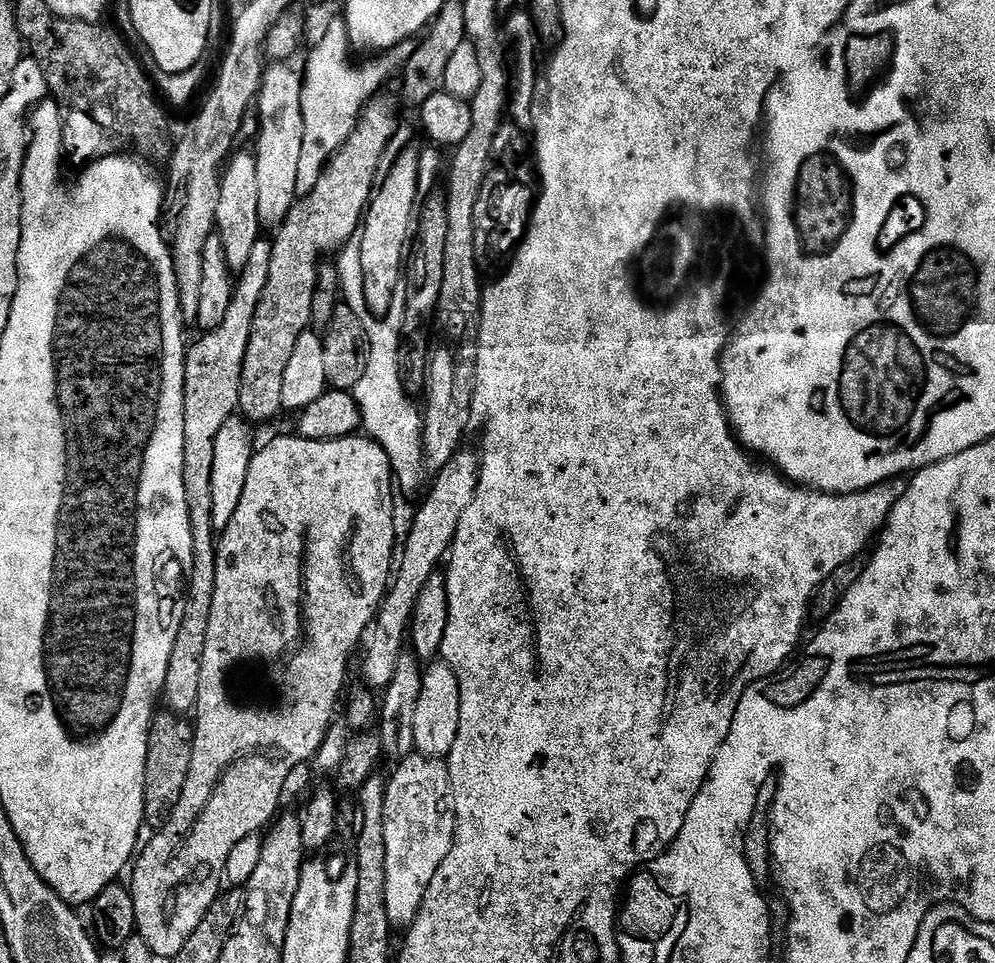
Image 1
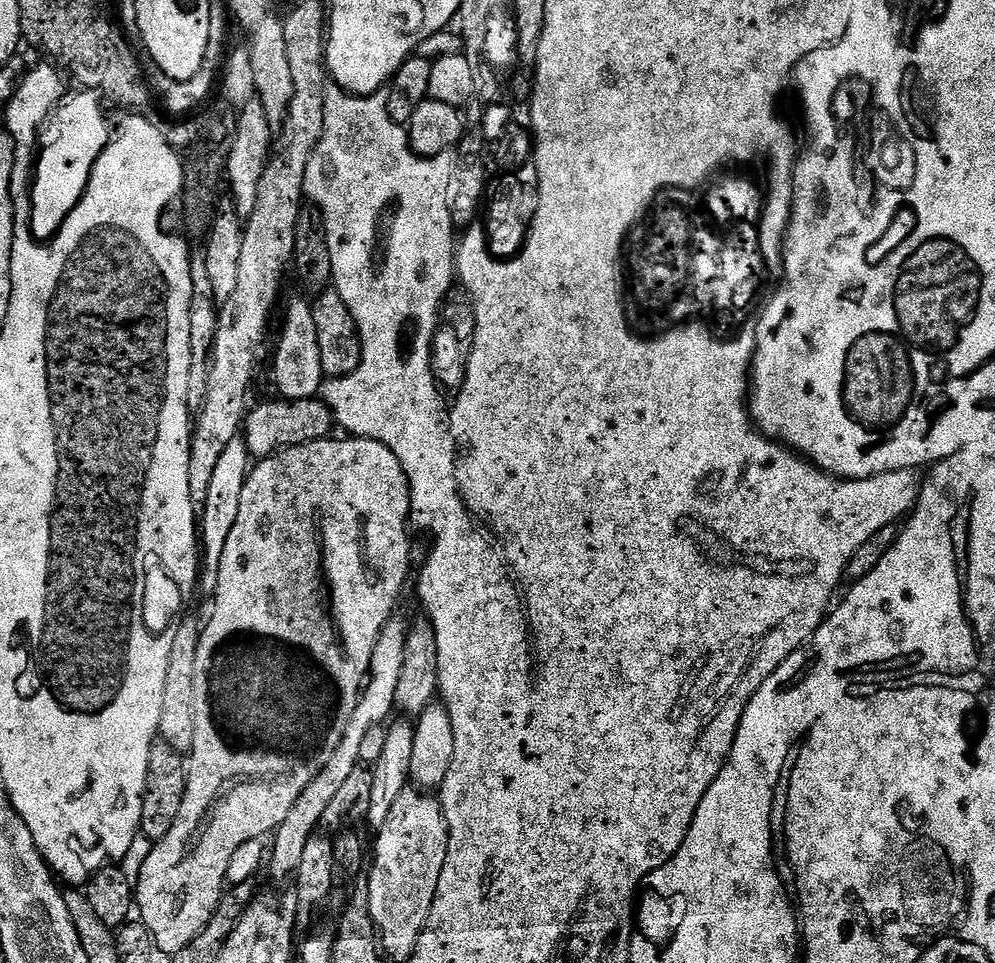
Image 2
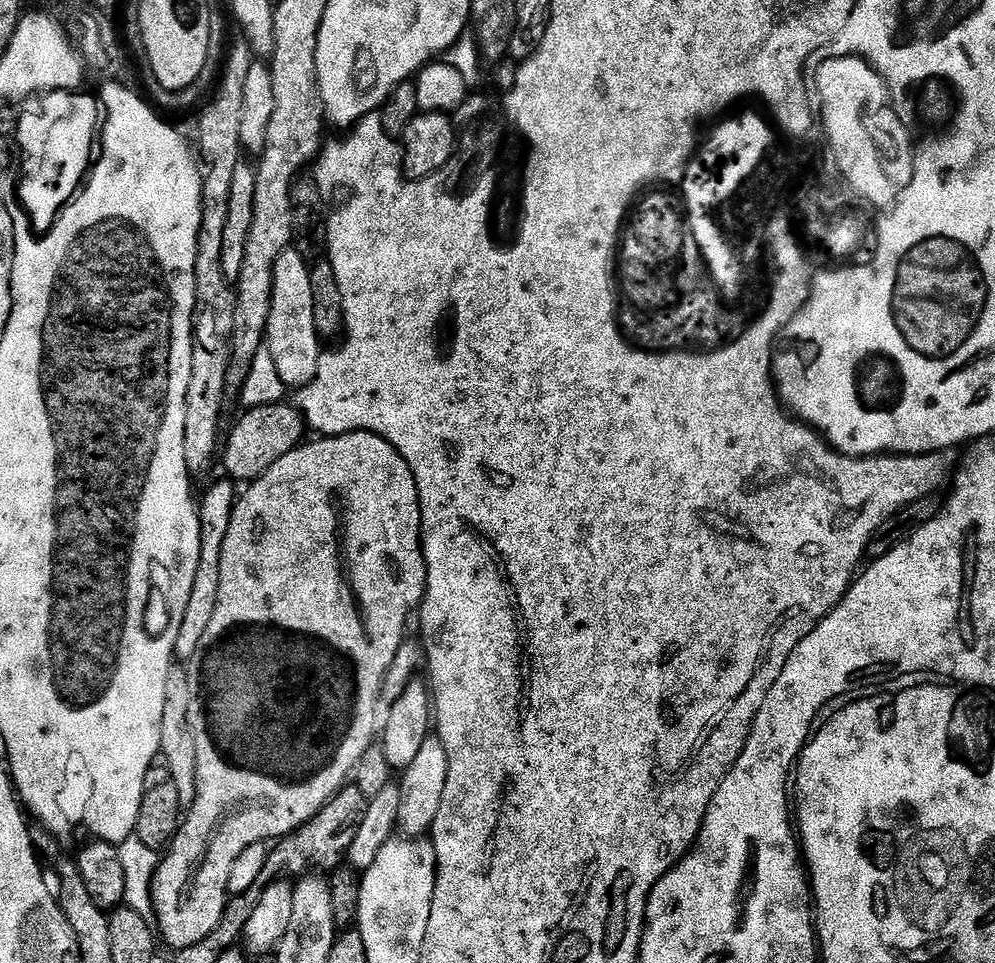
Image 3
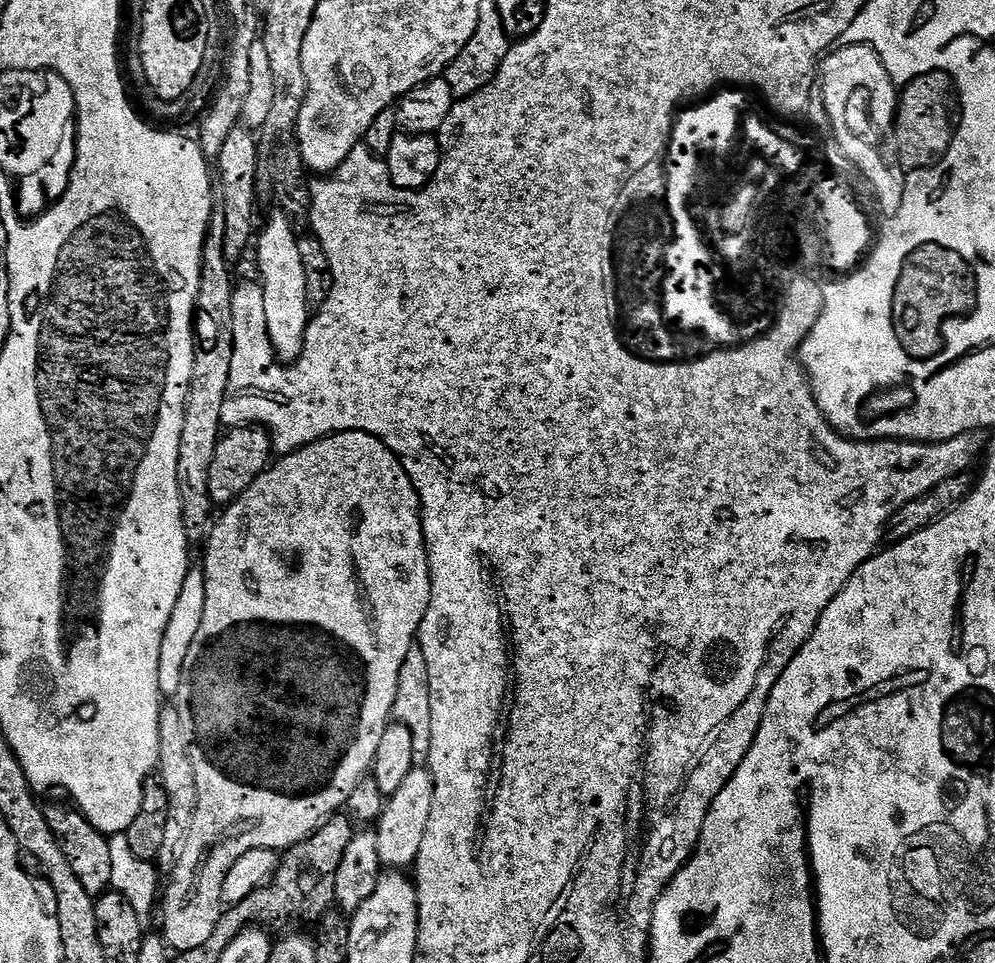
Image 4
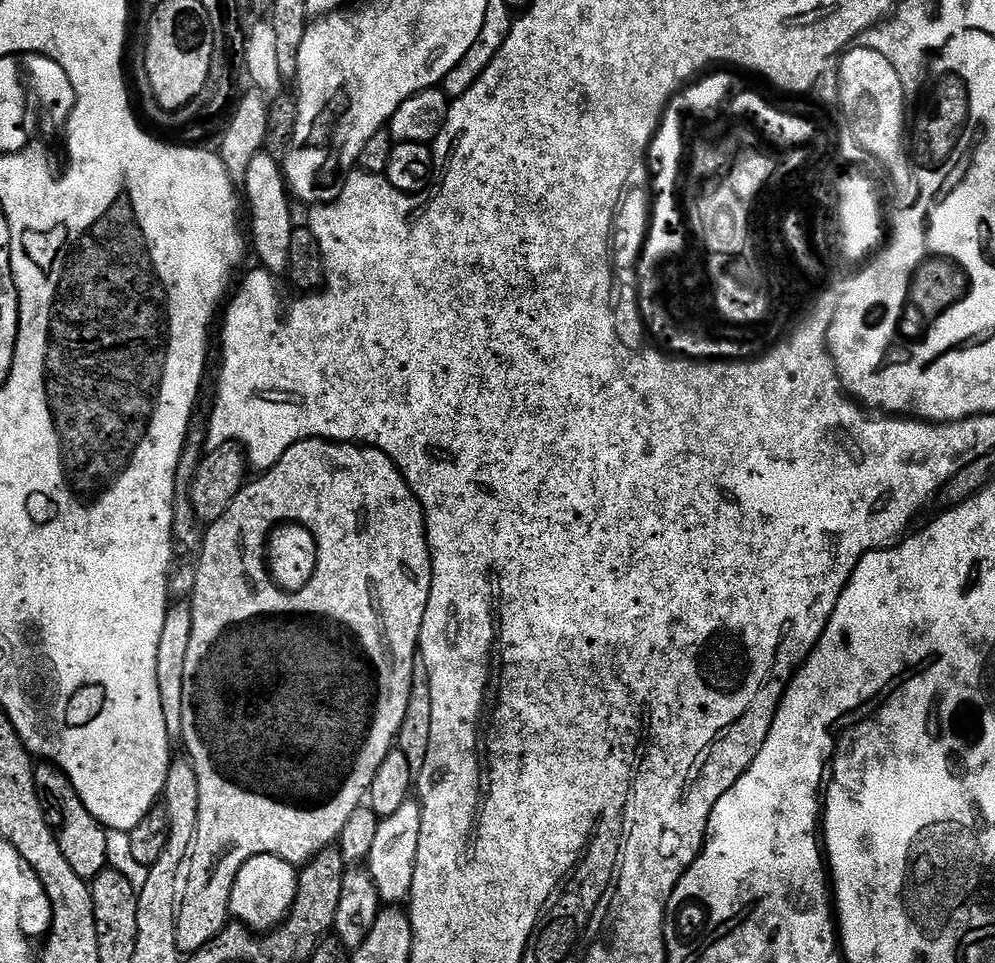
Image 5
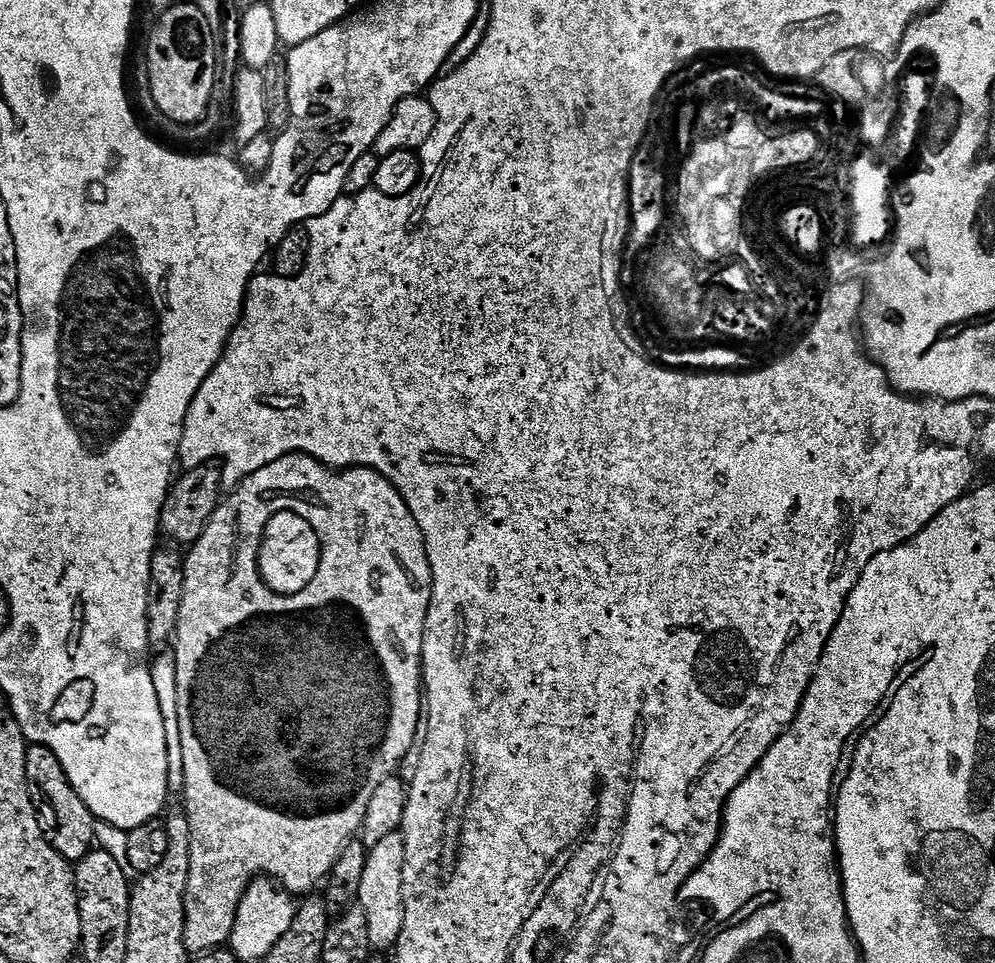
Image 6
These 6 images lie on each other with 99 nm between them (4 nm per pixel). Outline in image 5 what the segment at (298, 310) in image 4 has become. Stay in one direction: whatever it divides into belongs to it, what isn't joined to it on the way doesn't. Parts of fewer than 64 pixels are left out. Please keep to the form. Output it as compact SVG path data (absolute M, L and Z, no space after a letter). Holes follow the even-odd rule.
M265 150L250 158L246 178L242 181L242 192L246 204L252 207L252 232L250 228L250 248L256 251L261 265L273 274L288 271L290 258L290 234L294 227L292 208L288 205L290 193L284 183L284 169L281 161L273 153Z

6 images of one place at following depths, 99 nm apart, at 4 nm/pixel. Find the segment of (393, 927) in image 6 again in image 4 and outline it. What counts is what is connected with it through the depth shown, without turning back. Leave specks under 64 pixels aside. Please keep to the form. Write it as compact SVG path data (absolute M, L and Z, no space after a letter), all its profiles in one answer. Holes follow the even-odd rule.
M415 767L398 786L393 796L387 797L386 807L378 819L375 829L378 838L380 863L388 870L408 870L422 850L422 838L426 838L426 825L430 823L430 812L434 806L434 782L427 767Z

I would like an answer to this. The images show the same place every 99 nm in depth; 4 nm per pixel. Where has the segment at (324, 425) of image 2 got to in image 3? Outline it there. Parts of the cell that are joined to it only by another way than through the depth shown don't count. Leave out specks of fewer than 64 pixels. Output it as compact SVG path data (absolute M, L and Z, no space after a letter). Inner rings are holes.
M277 402L275 404L263 404L257 408L247 409L244 417L232 428L232 433L227 436L222 444L222 460L224 456L224 468L233 481L251 482L258 479L278 458L290 454L290 450L299 448L305 439L306 425L300 409L291 403Z

